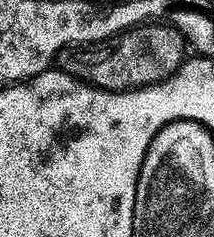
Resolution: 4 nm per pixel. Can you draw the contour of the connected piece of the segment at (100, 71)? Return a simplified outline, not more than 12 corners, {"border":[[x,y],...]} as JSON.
{"border":[[177,25],[134,26],[66,46],[57,69],[101,90],[162,82],[188,42]]}

